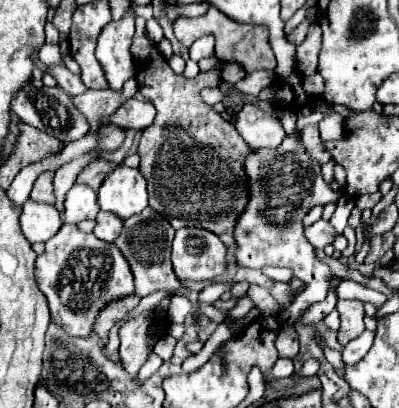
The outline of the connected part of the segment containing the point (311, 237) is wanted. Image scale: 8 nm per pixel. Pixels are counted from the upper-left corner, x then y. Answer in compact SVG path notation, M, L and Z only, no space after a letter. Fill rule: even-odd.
M319 220L319 222L315 222L313 226L309 226L309 228L305 228L305 236L307 236L307 240L315 246L315 248L325 248L327 244L331 244L339 234L335 234L335 230L333 230L333 226L329 224L329 220Z

